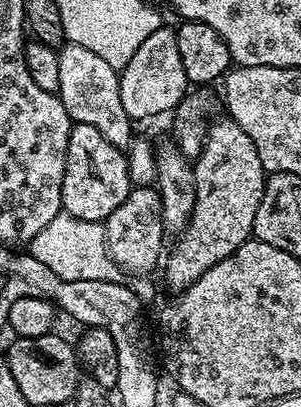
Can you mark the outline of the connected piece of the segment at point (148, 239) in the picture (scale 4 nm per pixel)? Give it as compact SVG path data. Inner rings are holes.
M149 186L134 187L129 196L104 219L106 246L110 258L118 264L120 271L133 276L145 276L161 260L161 248L165 231L161 220L161 200L158 189Z

